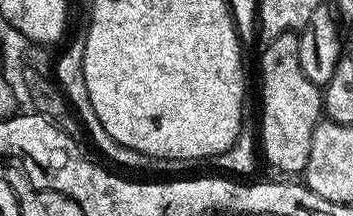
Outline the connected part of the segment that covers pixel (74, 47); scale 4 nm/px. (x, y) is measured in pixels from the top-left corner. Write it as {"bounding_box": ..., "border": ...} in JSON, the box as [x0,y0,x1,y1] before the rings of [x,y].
{"bounding_box":[55,36,259,181],"border":[[[70,36],[68,38],[69,46],[62,51],[57,57],[57,73],[55,72],[55,80],[61,86],[78,122],[89,132],[91,140],[97,144],[97,149],[101,153],[106,153],[111,160],[122,170],[138,169],[138,174],[152,175],[157,179],[168,179],[171,181],[190,181],[196,177],[208,177],[213,174],[232,175],[237,179],[248,178],[248,173],[253,173],[257,169],[257,157],[259,161],[259,141],[249,127],[242,128],[241,133],[235,139],[235,143],[231,147],[227,147],[227,151],[223,151],[223,155],[211,155],[203,159],[163,159],[162,157],[152,157],[146,153],[135,151],[131,147],[123,147],[115,139],[111,139],[111,135],[107,135],[107,131],[103,131],[103,123],[99,123],[99,119],[95,115],[95,107],[91,107],[91,99],[87,95],[87,87],[83,79],[83,47],[85,46],[84,36]]]}

